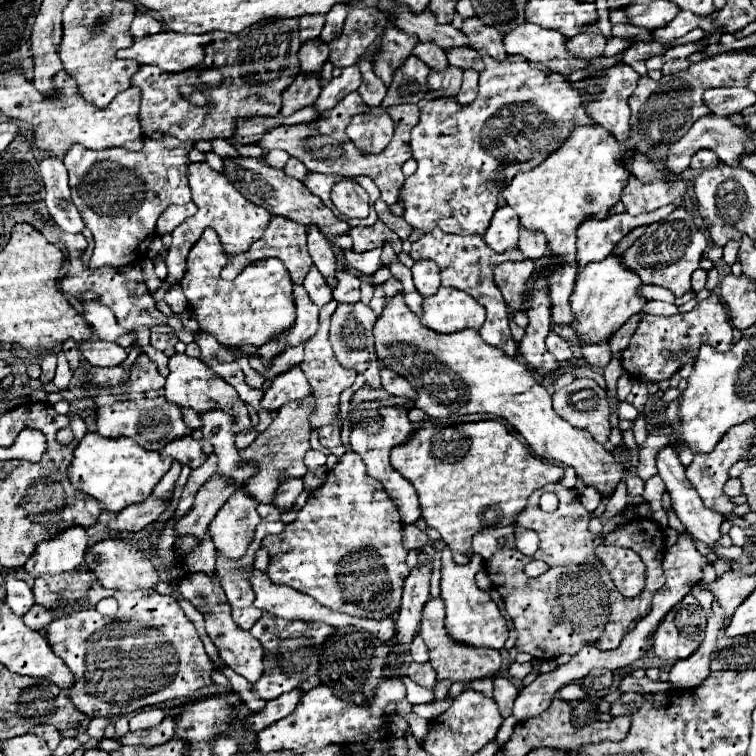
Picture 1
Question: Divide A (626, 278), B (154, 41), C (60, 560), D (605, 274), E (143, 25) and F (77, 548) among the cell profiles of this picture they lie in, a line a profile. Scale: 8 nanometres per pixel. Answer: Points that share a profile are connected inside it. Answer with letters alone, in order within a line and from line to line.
A D
B
C F
E

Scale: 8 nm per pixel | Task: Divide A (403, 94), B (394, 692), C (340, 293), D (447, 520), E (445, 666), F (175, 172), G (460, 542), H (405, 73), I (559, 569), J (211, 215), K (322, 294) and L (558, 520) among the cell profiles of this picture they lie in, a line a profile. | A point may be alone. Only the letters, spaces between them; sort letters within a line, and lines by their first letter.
A H
B
C
D G
E
F
I L
J
K

